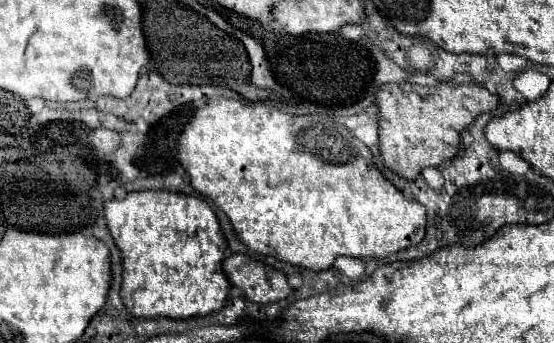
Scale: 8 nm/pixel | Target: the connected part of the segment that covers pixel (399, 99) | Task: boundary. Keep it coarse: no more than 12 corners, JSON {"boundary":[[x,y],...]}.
{"boundary":[[388,84],[386,168],[416,180],[462,152],[500,96],[480,84]]}

